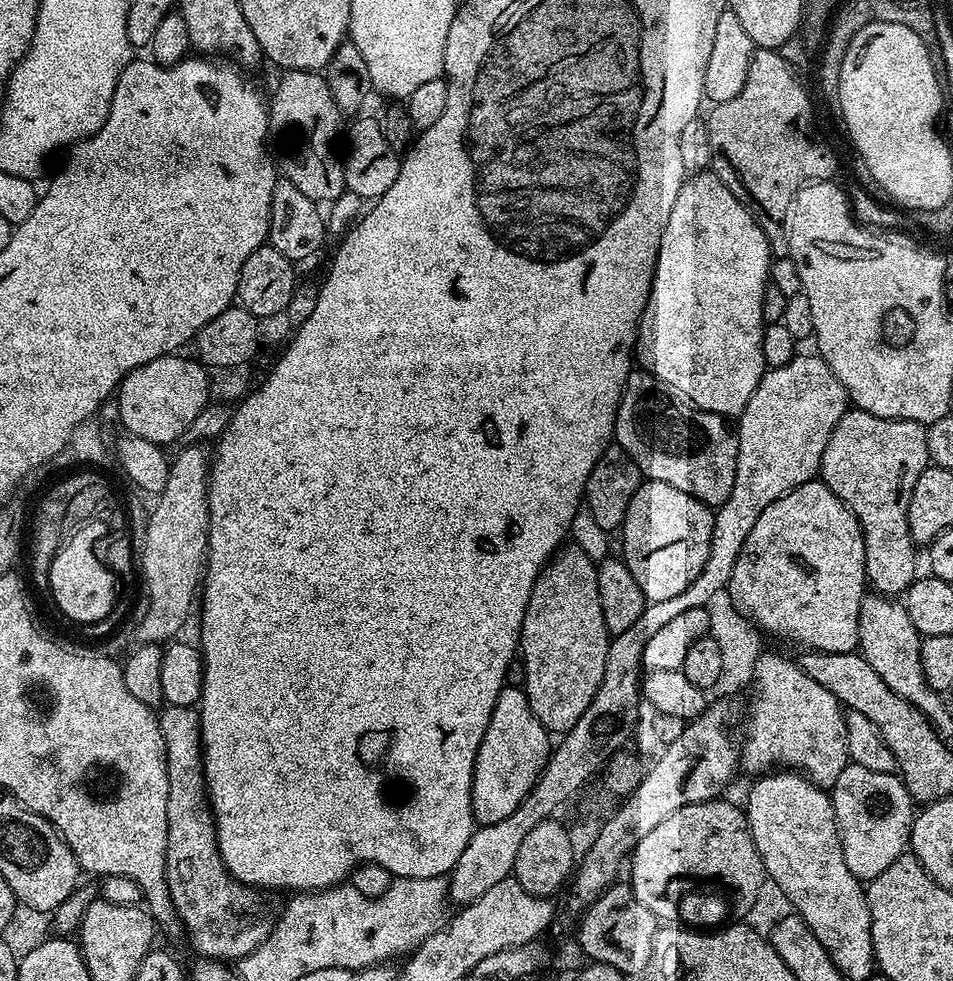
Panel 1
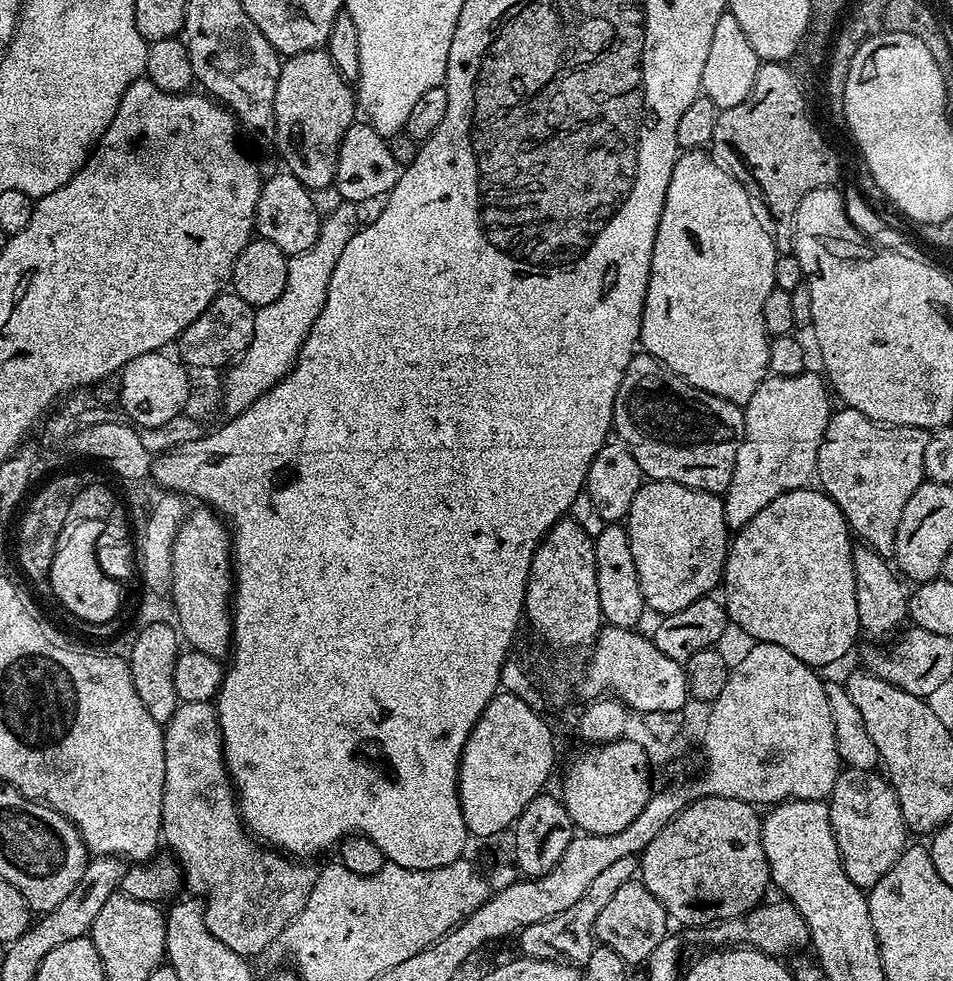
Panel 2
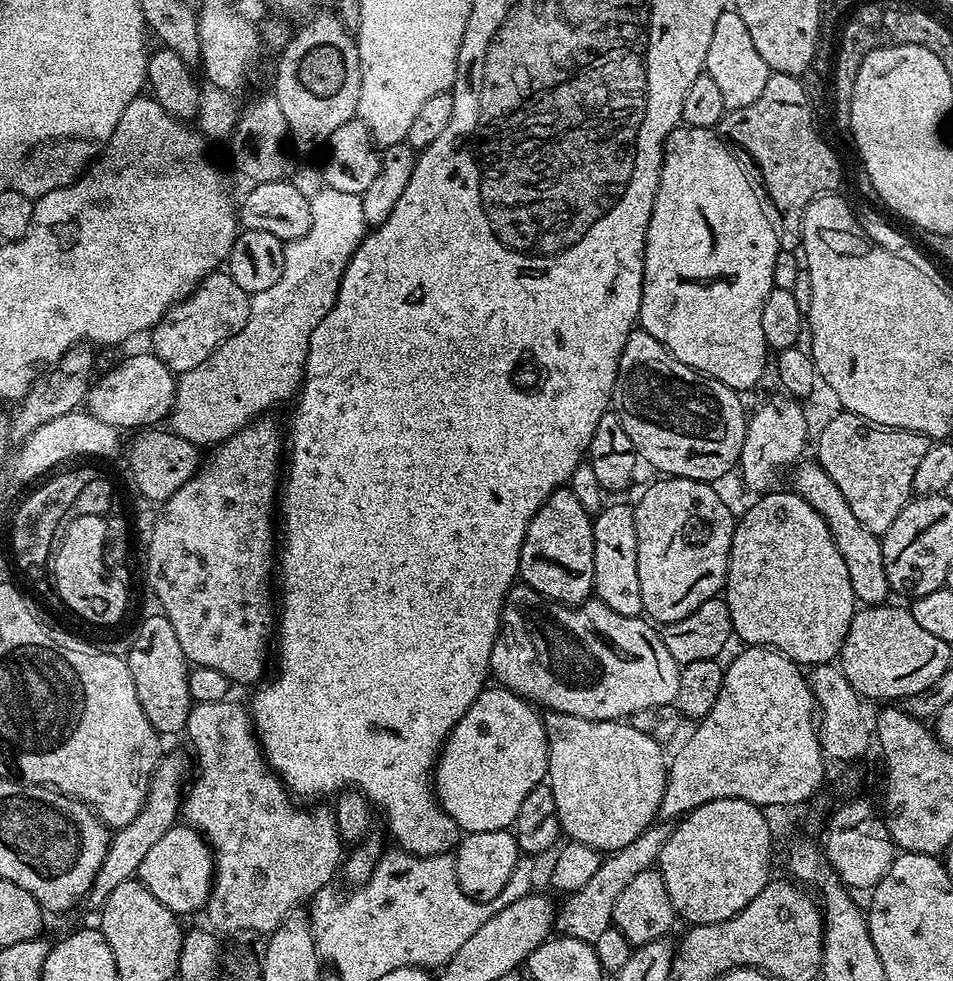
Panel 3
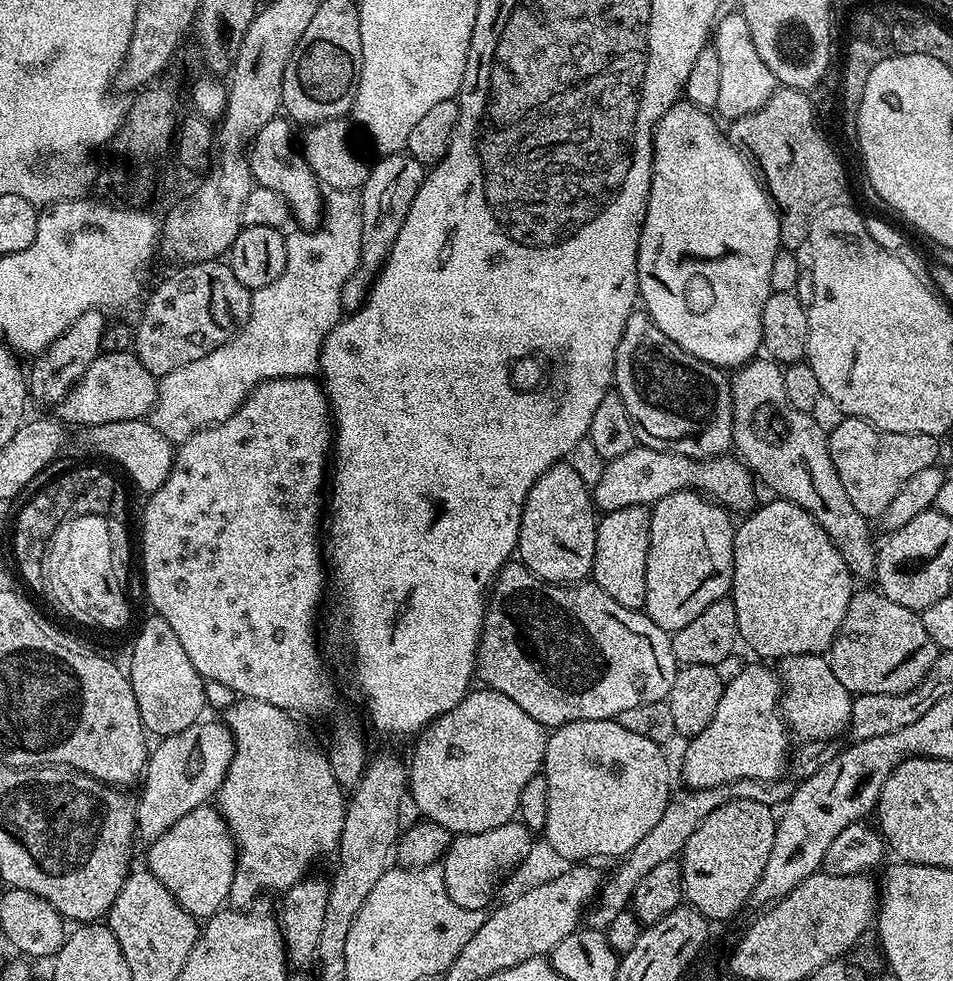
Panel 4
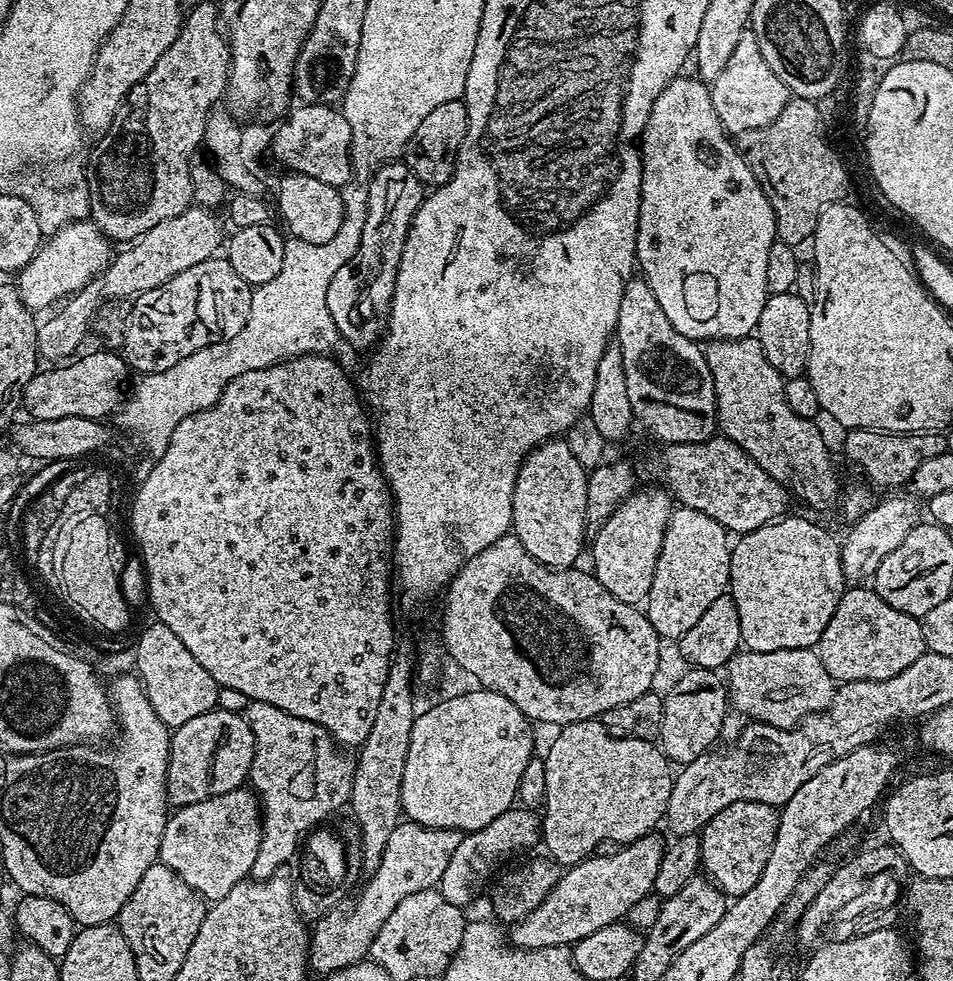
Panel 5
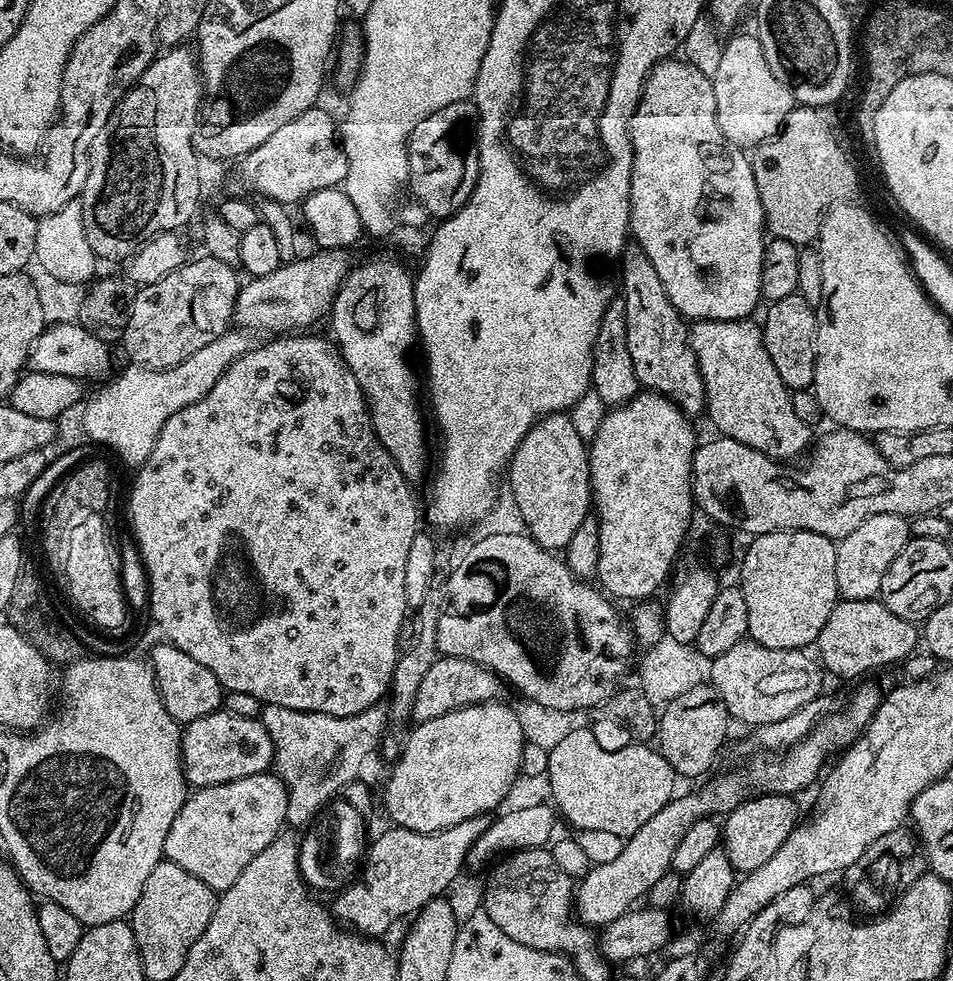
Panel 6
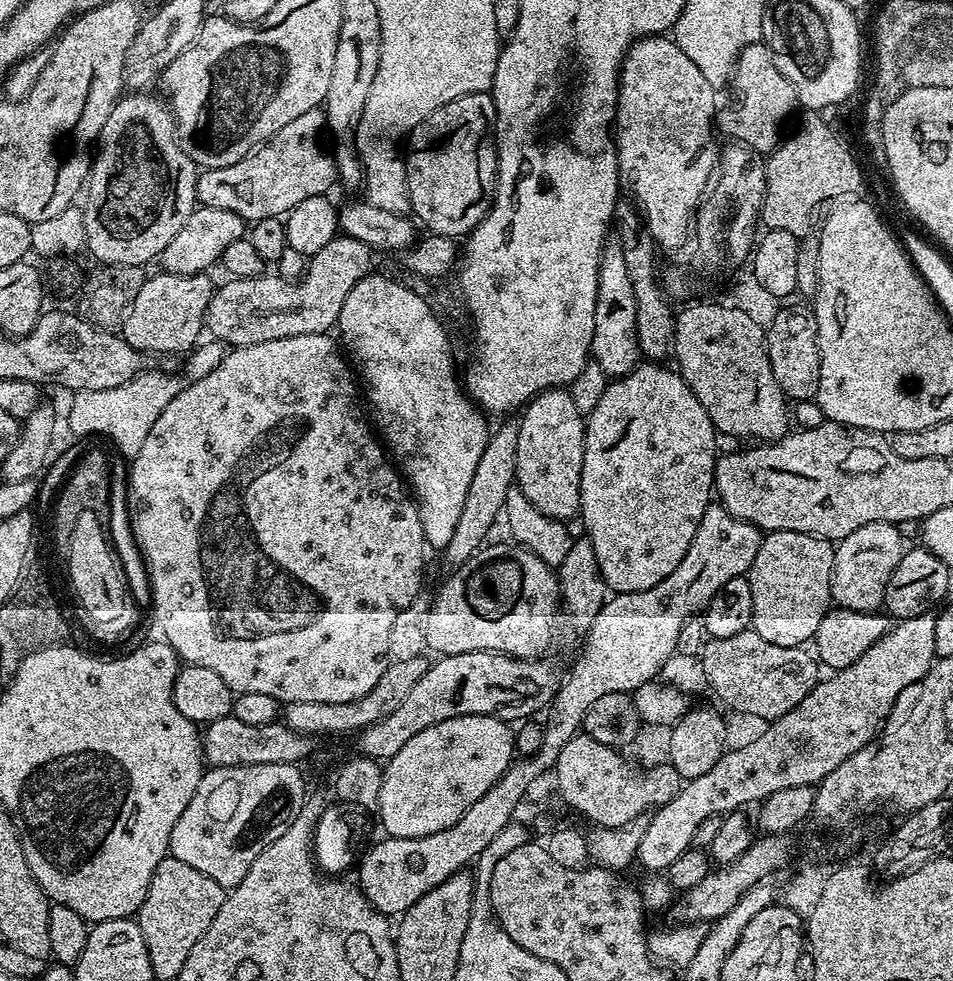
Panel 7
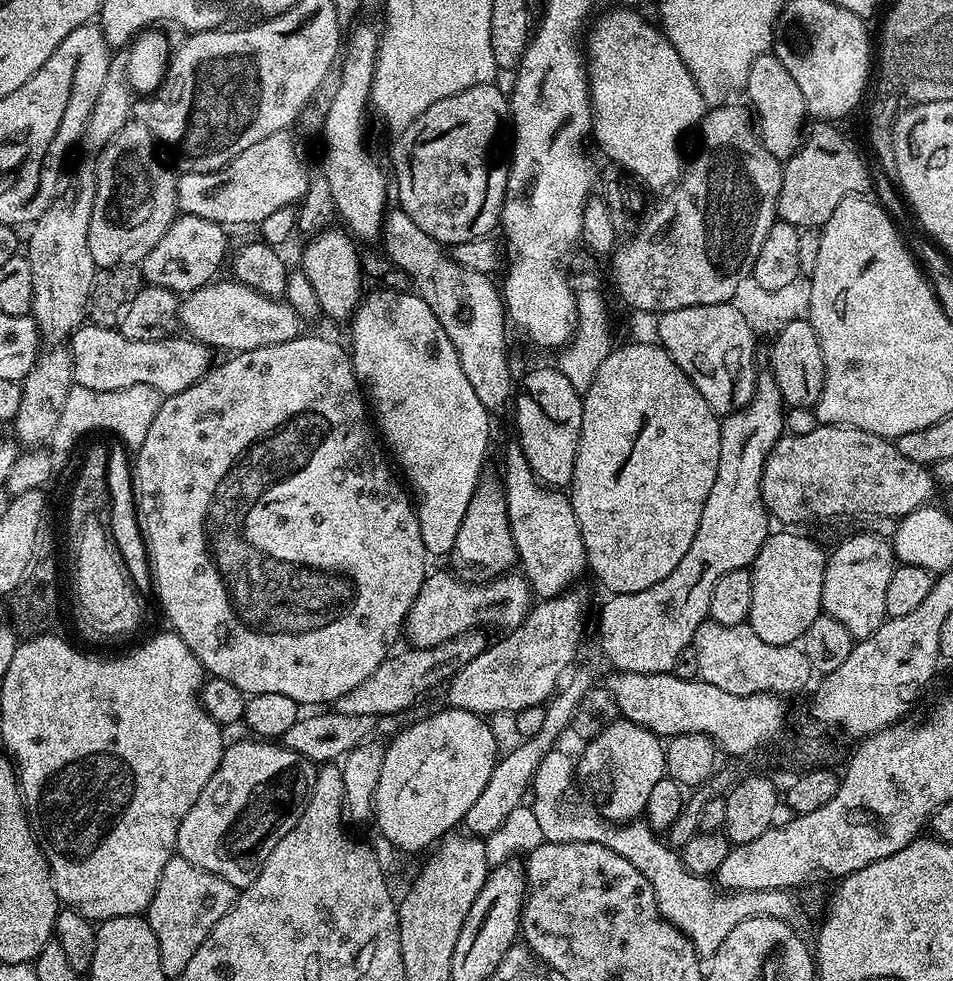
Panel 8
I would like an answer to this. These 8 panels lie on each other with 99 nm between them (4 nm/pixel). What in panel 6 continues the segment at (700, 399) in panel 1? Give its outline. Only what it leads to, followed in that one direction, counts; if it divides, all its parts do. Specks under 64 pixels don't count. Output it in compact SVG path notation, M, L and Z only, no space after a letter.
M669 58L660 61L652 67L652 72L644 80L644 89L640 95L638 106L632 115L632 121L628 127L628 136L632 140L632 177L630 178L630 218L628 219L628 227L630 236L635 243L642 246L642 250L646 250L646 258L650 258L650 262L654 265L654 271L658 273L658 278L662 282L662 286L666 286L666 294L670 298L670 302L674 302L674 306L679 310L680 315L685 321L695 322L697 320L746 320L753 315L752 311L756 308L756 303L761 303L762 297L760 287L762 286L762 258L764 257L764 246L766 243L766 229L764 226L764 211L762 210L762 198L758 198L758 186L754 182L754 170L752 169L752 161L746 155L745 149L735 148L729 140L722 134L722 130L718 130L718 118L714 110L714 86L712 78L706 74L702 74L702 70L698 70L687 60L683 58Z

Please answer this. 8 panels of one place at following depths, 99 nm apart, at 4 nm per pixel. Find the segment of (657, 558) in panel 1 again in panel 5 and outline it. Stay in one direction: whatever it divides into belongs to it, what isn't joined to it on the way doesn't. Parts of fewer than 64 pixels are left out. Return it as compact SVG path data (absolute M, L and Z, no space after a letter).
M683 506L672 509L672 517L666 526L666 538L662 540L662 550L658 556L658 566L654 566L654 582L650 582L650 594L646 601L646 615L654 630L665 641L679 641L690 626L698 623L698 618L706 614L706 609L715 600L729 591L730 558L732 544L728 529L722 527L714 518L702 514L702 510L694 510Z

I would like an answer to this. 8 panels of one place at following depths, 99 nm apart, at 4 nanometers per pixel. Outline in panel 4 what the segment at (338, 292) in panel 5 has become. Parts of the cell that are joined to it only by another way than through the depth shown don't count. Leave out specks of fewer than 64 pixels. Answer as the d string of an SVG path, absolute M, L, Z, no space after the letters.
M395 152L393 156L381 155L379 159L377 164L369 167L366 182L358 192L362 210L362 250L360 264L342 290L342 305L348 310L355 310L364 303L376 273L388 261L398 232L402 230L402 222L406 222L406 214L410 214L410 202L414 202L426 175L426 165L404 152Z

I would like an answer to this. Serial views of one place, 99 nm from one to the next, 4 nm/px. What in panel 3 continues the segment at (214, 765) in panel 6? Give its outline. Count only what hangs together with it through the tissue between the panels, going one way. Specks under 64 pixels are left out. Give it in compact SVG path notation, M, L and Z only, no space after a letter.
M165 755L161 759L155 774L152 775L152 785L138 818L134 818L134 822L111 833L108 853L106 858L102 858L102 866L86 897L86 904L89 904L93 910L103 908L106 898L110 898L110 893L121 882L136 876L138 866L142 866L142 858L146 858L146 853L158 843L158 838L162 838L162 834L166 834L166 830L170 830L173 824L177 823L182 812L182 797L186 791L186 781L190 776L190 760L187 755L185 756Z

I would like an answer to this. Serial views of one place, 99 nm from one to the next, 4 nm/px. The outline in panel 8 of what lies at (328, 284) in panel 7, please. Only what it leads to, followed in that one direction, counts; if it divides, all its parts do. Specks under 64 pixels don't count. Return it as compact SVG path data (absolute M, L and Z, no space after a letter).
M235 278L227 279L203 284L181 299L179 327L185 328L183 331L191 339L207 344L209 349L221 348L224 354L235 354L290 342L301 335L302 321L291 305L275 296L258 294L258 290L250 290L250 286L238 283Z

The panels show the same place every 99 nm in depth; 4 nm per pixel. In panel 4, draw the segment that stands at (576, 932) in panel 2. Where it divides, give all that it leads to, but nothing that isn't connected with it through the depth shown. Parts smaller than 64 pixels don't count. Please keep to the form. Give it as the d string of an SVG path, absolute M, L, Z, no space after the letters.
M739 780L722 788L693 788L691 790L678 791L668 801L668 805L662 813L662 818L655 823L654 828L633 849L630 849L620 864L612 872L612 877L605 879L600 885L599 893L594 903L587 909L586 924L589 928L606 930L614 917L629 907L632 899L632 891L658 866L658 862L666 862L679 857L684 850L684 843L698 830L698 826L718 806L722 806L728 800L753 800L769 806L783 805L790 795L789 785L784 782L765 782L763 780Z

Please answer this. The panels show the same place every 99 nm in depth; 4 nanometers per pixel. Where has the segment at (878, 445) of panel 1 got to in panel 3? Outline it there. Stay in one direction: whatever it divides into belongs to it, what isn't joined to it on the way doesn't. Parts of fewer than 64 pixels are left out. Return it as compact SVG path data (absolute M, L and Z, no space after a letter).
M842 411L838 414L838 418L827 423L826 428L815 437L815 459L822 466L822 470L830 474L834 486L842 490L854 518L859 518L862 526L866 526L866 530L883 534L886 530L890 530L894 518L898 518L898 514L902 514L909 500L913 499L914 474L922 463L929 443L929 437L922 435L921 432L907 432L901 428L882 428L868 423L858 414Z

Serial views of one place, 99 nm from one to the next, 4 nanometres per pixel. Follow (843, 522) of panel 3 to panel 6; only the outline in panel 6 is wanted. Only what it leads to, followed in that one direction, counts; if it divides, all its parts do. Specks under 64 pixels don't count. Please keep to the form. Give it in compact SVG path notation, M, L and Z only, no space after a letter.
M755 319L746 320L697 320L691 325L688 340L692 344L694 350L694 358L698 362L698 370L702 374L702 382L704 383L704 403L706 405L706 416L712 419L712 424L717 428L720 436L729 436L734 438L734 442L742 442L746 446L750 446L754 450L758 450L762 454L766 454L771 460L781 462L795 461L795 456L803 457L809 451L810 445L813 443L813 429L803 424L801 419L794 414L794 407L791 406L792 392L782 382L782 378L778 378L778 370L774 370L774 362L770 362L770 354L766 354L766 346L764 345L764 333L759 323L755 324Z

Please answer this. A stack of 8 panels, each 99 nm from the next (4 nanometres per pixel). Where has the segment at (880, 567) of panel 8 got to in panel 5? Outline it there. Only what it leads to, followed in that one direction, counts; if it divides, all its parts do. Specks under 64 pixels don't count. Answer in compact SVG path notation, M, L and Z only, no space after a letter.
M900 494L885 495L888 496L885 500L877 499L867 512L855 517L853 524L856 525L849 530L848 537L842 540L840 544L842 570L844 579L849 585L860 586L871 581L875 577L878 566L882 566L882 558L898 550L898 546L902 546L902 542L906 539L906 534L910 534L910 530L914 530L914 526L921 523L922 508L921 505L920 508L916 505L917 497L912 494L896 495Z

